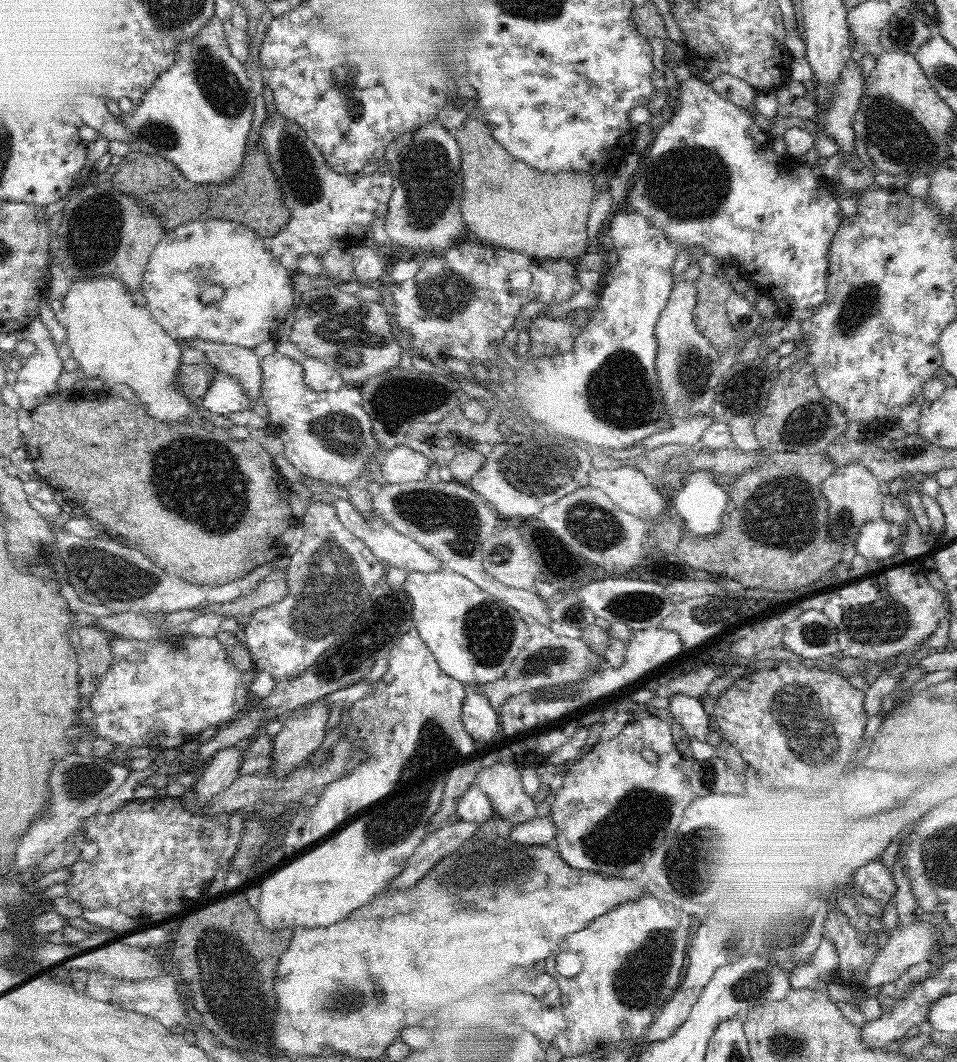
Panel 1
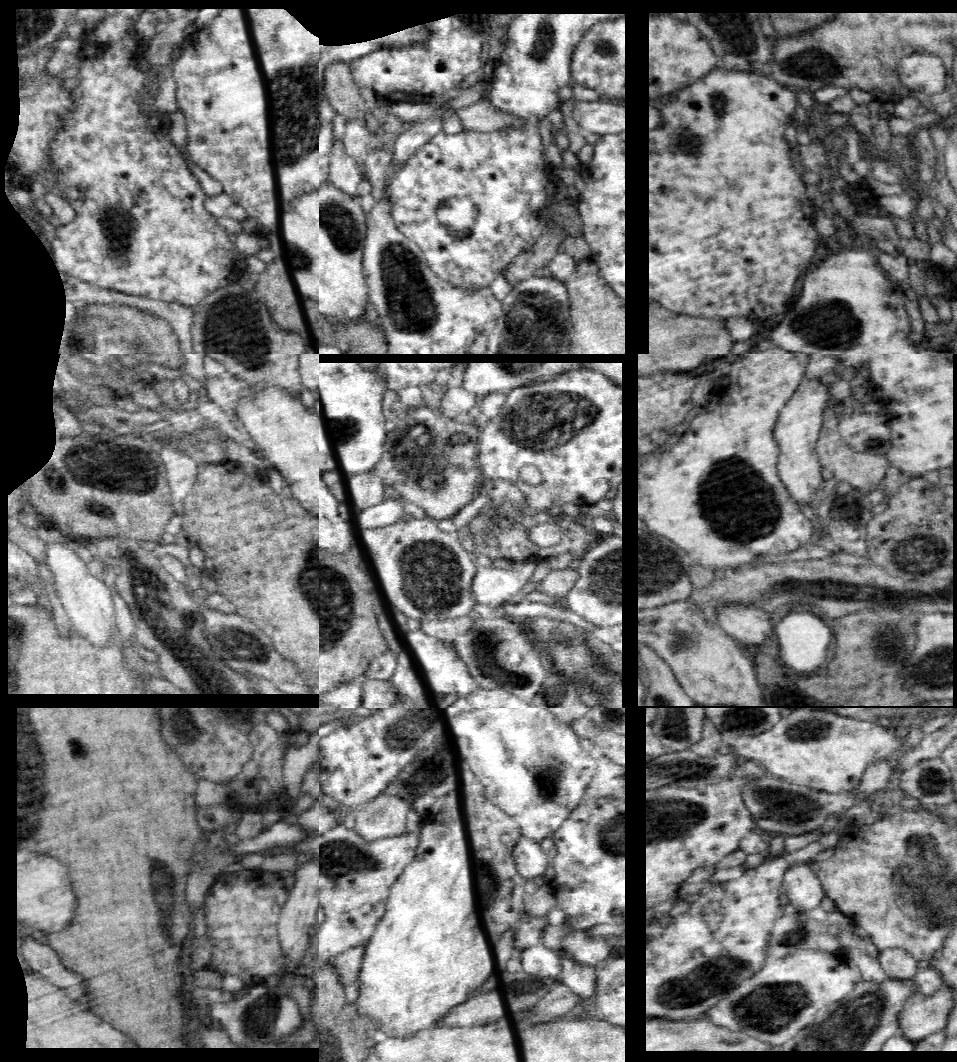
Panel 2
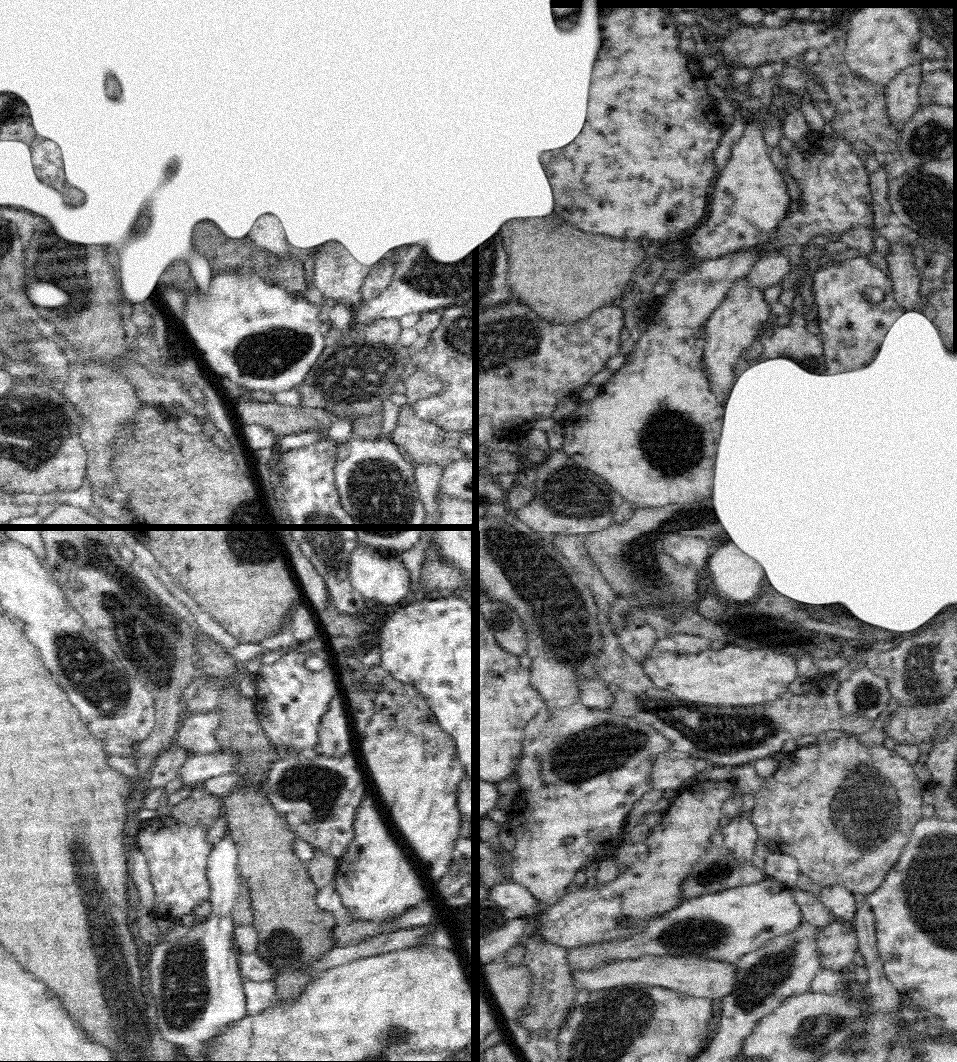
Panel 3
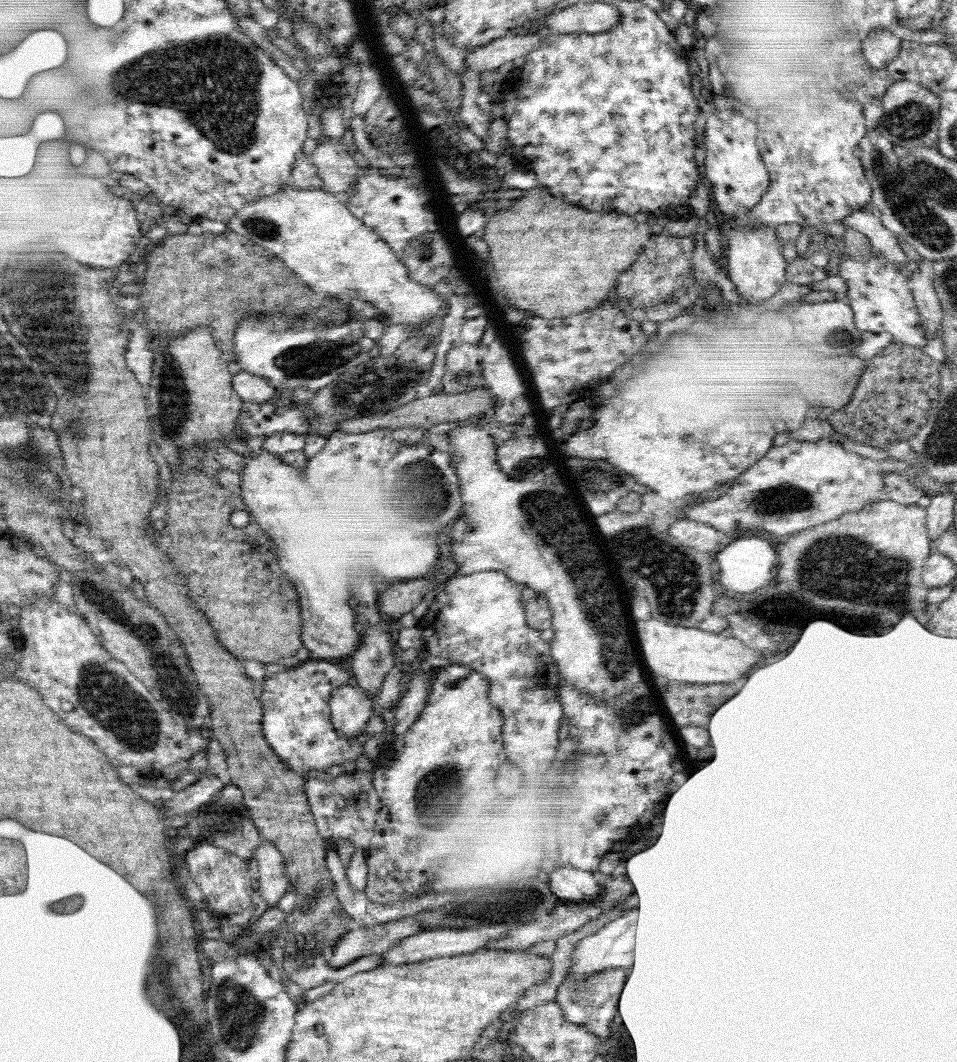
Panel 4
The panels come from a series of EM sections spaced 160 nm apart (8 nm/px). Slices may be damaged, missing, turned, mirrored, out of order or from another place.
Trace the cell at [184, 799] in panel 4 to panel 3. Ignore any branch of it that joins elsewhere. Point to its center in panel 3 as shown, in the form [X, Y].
[198, 768]

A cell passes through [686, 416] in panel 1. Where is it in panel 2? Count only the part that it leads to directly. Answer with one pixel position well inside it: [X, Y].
[801, 422]

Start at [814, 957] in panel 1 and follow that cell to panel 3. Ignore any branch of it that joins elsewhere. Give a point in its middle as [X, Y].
[932, 931]

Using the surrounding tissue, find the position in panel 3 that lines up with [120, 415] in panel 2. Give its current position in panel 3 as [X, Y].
[36, 361]

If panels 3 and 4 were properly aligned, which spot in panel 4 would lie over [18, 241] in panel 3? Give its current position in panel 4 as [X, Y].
[7, 286]

